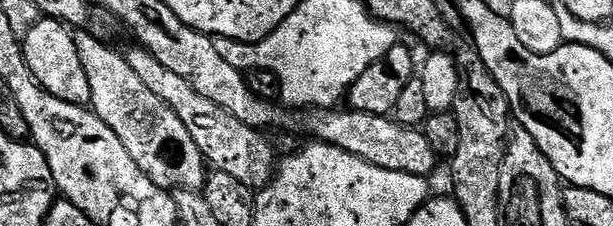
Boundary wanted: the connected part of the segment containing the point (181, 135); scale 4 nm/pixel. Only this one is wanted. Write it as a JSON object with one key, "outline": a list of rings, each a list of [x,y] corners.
{"outline":[[[87,29],[76,30],[74,37],[77,57],[81,57],[85,77],[89,77],[90,110],[101,117],[109,129],[113,129],[121,145],[125,145],[129,157],[137,163],[137,169],[141,169],[153,185],[184,191],[200,190],[203,180],[207,178],[208,168],[201,149],[197,149],[197,141],[189,137],[181,118],[165,101],[145,87],[145,83],[128,65],[124,54],[118,55],[109,44],[102,43],[89,32]]]}

